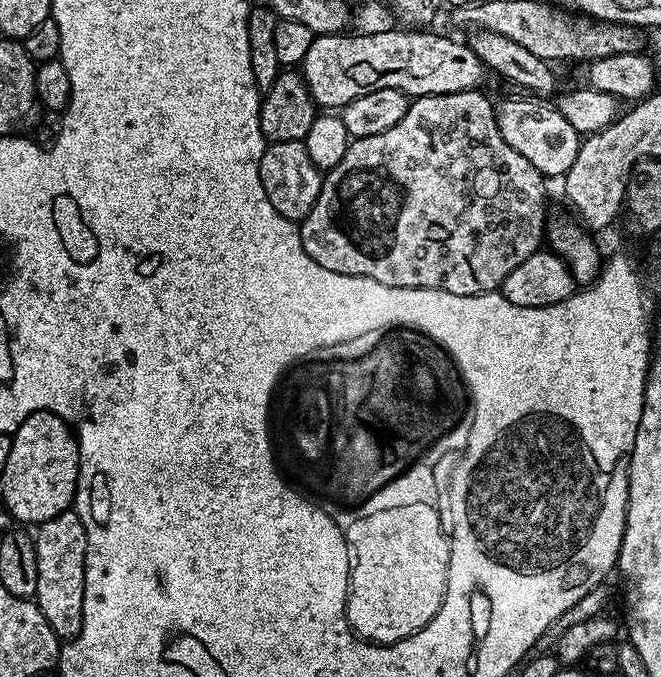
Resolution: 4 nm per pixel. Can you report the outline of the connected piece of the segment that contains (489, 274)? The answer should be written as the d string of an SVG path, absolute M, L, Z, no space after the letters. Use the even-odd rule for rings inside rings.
M483 91L455 92L454 94L438 94L437 96L418 96L409 103L402 122L390 126L390 130L382 130L382 134L370 134L353 139L348 145L346 154L342 154L342 162L338 166L327 169L323 177L318 202L310 210L305 220L299 221L298 231L302 238L302 246L318 266L326 266L334 274L374 278L374 282L382 282L382 286L398 286L399 288L429 288L430 290L446 290L450 294L463 296L481 296L483 292L495 292L500 284L521 262L526 262L530 254L541 251L540 239L545 239L544 211L548 208L548 192L544 189L546 177L514 146L502 138L496 121L496 109L493 101L483 96Z

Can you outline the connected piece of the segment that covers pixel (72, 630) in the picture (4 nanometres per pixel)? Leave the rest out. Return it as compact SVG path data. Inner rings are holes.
M75 510L50 518L35 529L38 558L38 590L35 602L46 622L61 641L73 640L82 630L82 598L84 597L84 563L86 562L86 526Z

